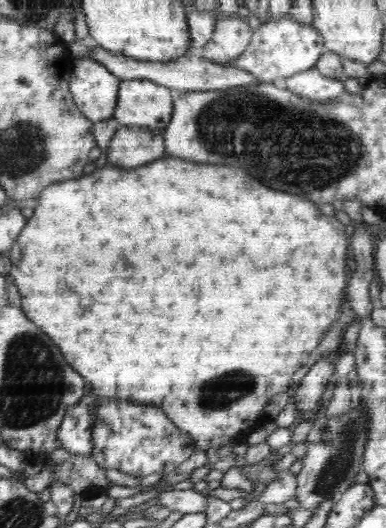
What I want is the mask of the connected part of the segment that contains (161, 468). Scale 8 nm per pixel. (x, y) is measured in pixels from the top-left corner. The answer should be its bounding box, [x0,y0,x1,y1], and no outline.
[91,398,197,478]

